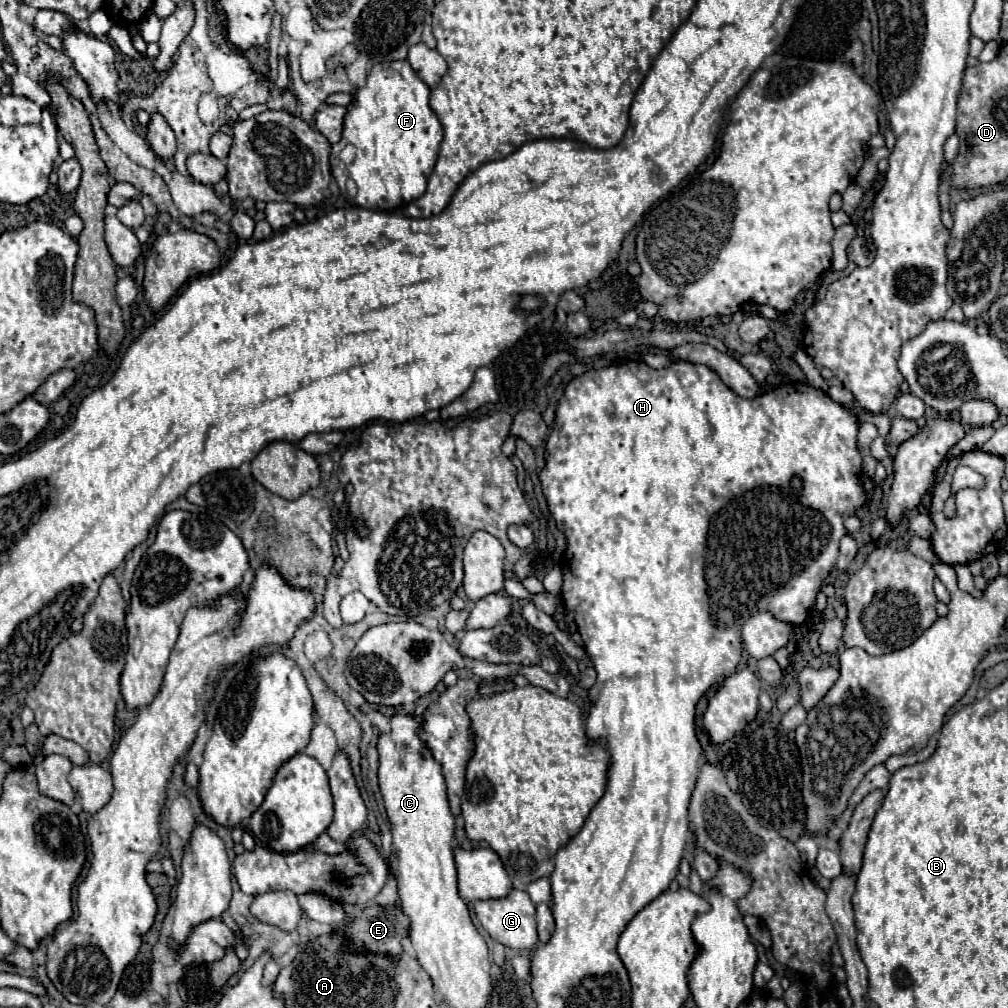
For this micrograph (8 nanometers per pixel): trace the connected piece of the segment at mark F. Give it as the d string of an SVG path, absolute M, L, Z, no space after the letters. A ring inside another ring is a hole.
M395 60L395 62L389 62L389 68L385 68L385 66L381 66L381 68L373 68L373 72L367 76L367 84L365 84L363 88L359 88L359 90L353 94L353 102L347 106L343 138L341 138L337 144L333 144L333 150L331 150L331 172L333 172L333 178L337 180L339 188L341 188L341 192L343 192L345 196L347 196L347 192L345 192L345 180L347 180L347 178L355 180L355 184L357 184L357 196L353 198L353 202L355 202L357 206L367 208L367 210L385 210L385 212L391 212L391 210L399 210L399 208L407 206L411 200L415 200L415 198L423 196L425 186L427 186L427 176L431 176L431 168L435 166L435 160L437 160L437 154L439 154L439 146L441 146L441 140L443 140L443 126L441 126L441 122L437 120L435 112L429 108L429 92L431 92L431 90L429 90L429 86L427 86L423 80L419 80L419 76L413 72L413 68L409 66L409 62L407 62L407 60L405 60L405 62ZM347 144L353 144L353 146L357 148L355 162L353 162L353 164L349 164L349 166L347 166L347 164L343 164L343 162L337 158L339 150L341 150L341 148L345 148Z

